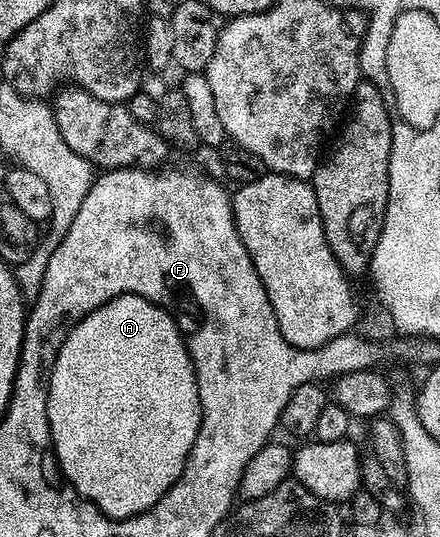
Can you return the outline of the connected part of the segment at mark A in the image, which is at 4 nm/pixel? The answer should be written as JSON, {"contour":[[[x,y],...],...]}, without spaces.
{"contour":[[[127,292],[124,296],[119,296],[98,306],[98,310],[86,314],[86,318],[79,320],[70,330],[66,342],[62,342],[62,346],[58,350],[52,373],[48,375],[48,435],[64,479],[71,484],[72,489],[83,500],[89,500],[109,520],[129,520],[131,516],[137,516],[150,510],[168,493],[170,486],[174,486],[174,482],[178,482],[178,478],[186,466],[199,429],[200,399],[198,398],[196,371],[188,353],[186,337],[176,325],[176,319],[169,314],[166,308],[137,296],[135,292]]]}

